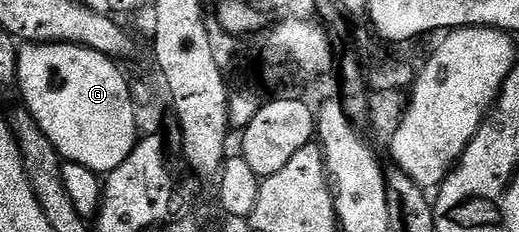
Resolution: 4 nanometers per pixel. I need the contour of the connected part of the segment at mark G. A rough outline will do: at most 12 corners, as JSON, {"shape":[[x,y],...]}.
{"shape":[[65,42],[17,52],[24,109],[104,176],[137,147],[130,83]]}

